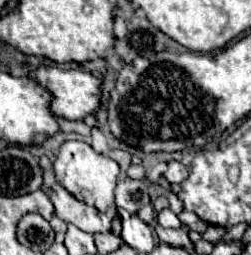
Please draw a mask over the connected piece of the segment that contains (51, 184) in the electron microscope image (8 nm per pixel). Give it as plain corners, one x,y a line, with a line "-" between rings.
47,157
41,159
43,167
43,191
49,195
49,199
55,205
57,217
61,217
65,223
73,223
79,229
95,235
95,233
109,233
111,231
111,213
101,213
95,207
89,207
85,203
79,203
71,193
67,193
53,177
53,167

